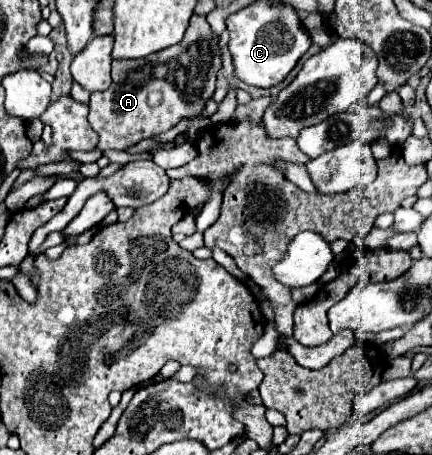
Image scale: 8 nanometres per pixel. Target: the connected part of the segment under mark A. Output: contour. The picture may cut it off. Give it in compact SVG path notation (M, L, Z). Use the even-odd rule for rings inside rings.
M192 16L186 36L174 48L166 48L156 52L154 56L146 56L146 60L114 60L112 64L112 86L104 92L92 92L90 96L90 114L88 122L100 136L100 150L114 148L114 150L128 150L130 146L138 144L144 138L154 138L162 132L174 128L184 116L194 116L204 112L206 100L214 94L216 88L216 74L220 70L220 46L218 36L212 32L210 24L202 16ZM202 44L202 54L192 50L192 46Z

